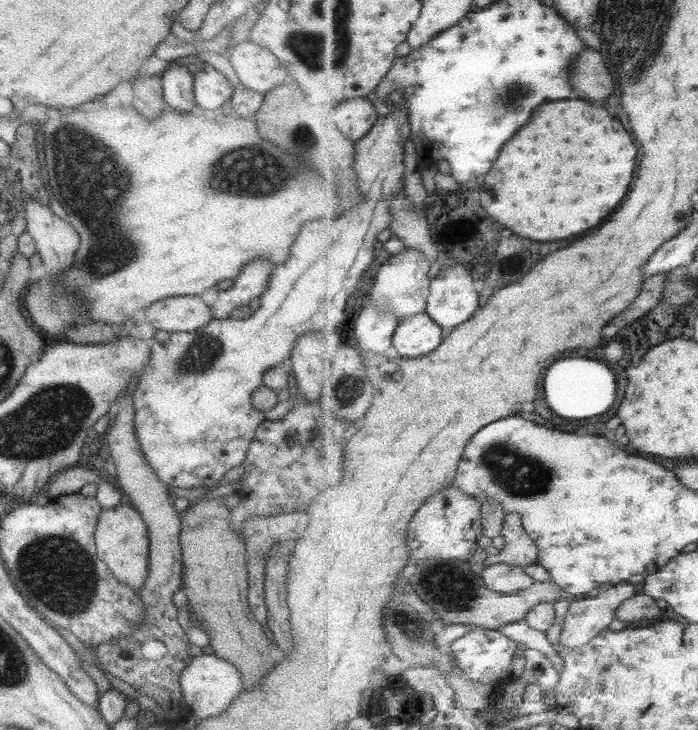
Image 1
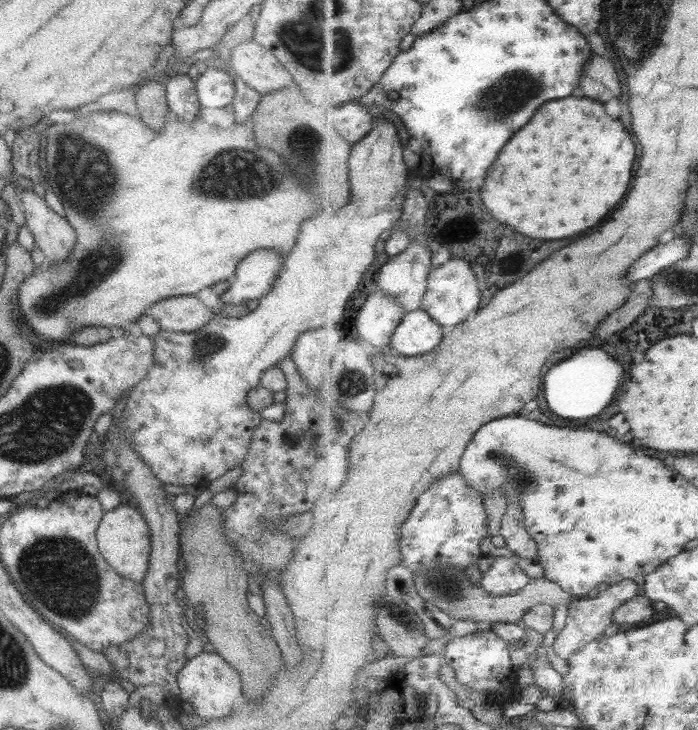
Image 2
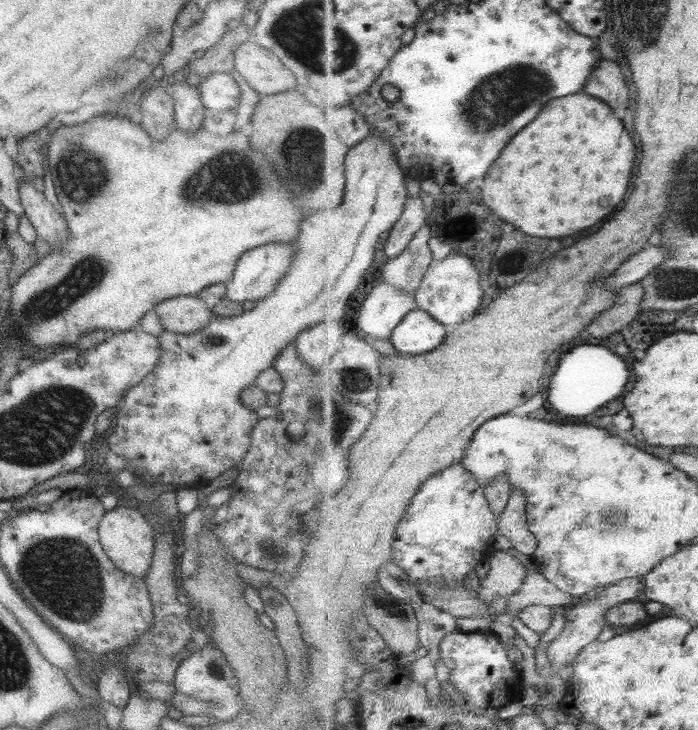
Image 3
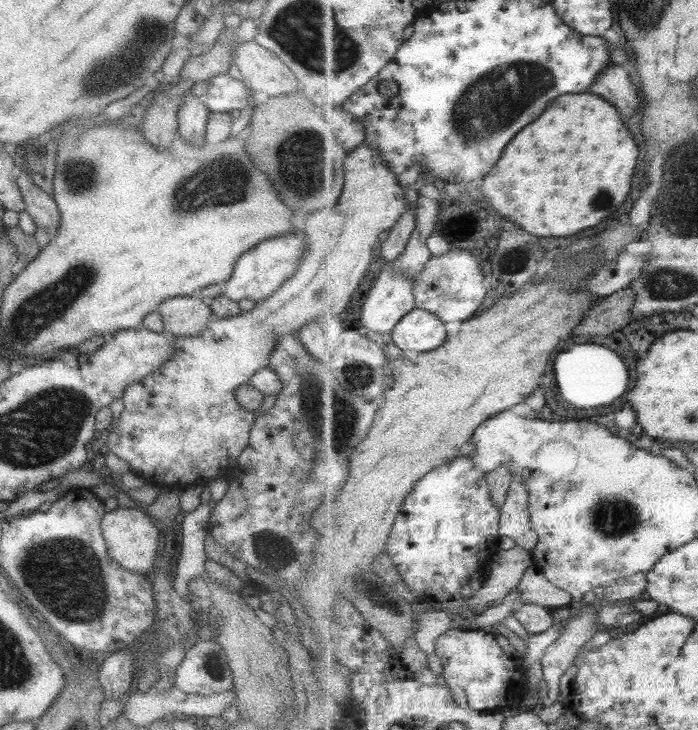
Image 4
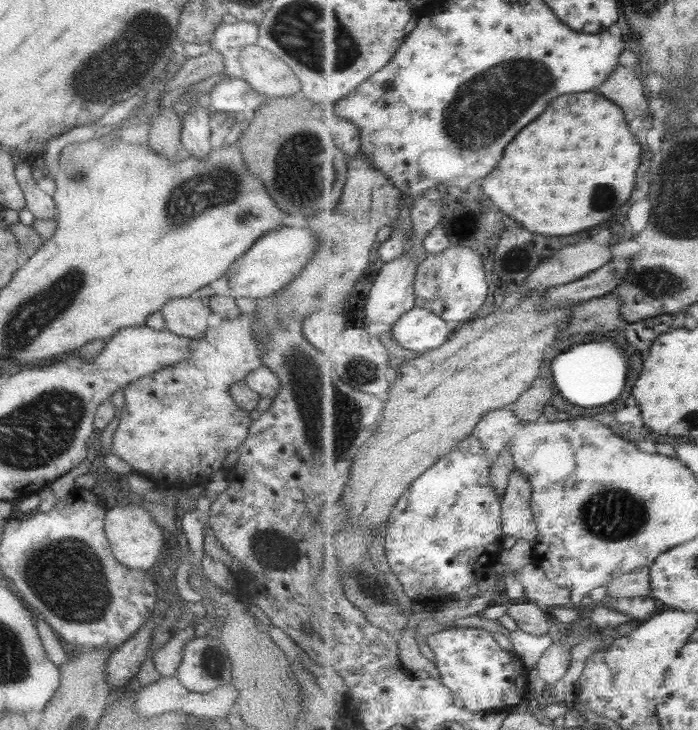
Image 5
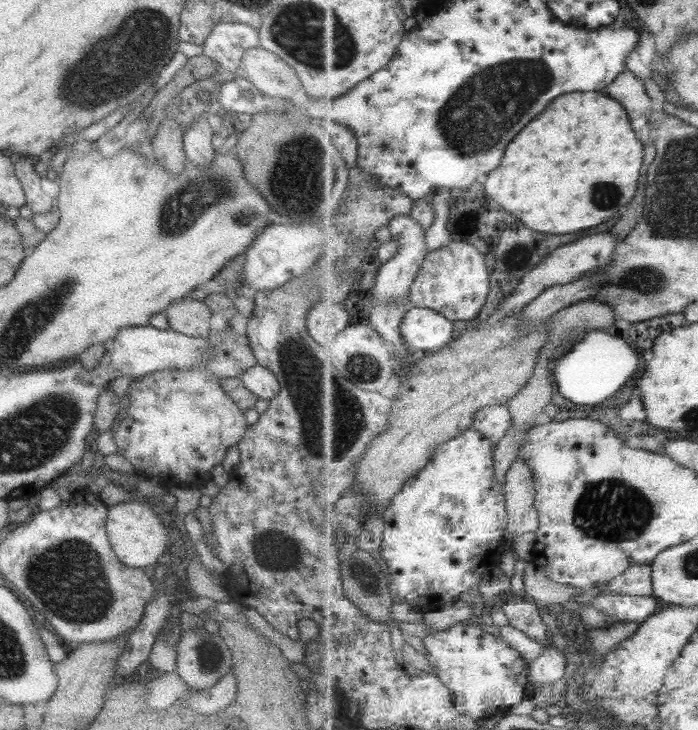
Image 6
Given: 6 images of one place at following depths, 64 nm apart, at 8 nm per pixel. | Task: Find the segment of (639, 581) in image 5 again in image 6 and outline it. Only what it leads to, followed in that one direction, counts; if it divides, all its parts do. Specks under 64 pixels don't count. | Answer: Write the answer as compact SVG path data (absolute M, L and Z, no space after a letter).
M633 565L607 587L618 595L651 596L654 594L653 572L649 565Z

